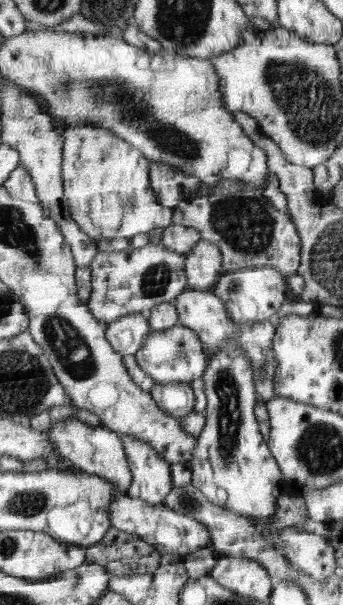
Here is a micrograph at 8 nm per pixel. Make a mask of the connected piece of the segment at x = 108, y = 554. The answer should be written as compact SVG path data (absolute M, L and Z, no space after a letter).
M113 526L102 541L87 547L87 563L103 565L112 575L156 573L161 567L162 556L156 546L142 537L121 532Z

